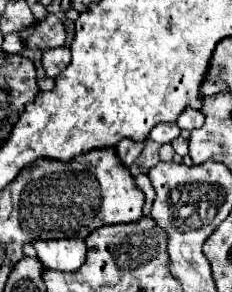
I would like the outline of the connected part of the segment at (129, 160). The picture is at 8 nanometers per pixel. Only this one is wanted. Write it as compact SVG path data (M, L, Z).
M124 139L114 147L114 151L120 157L120 163L124 163L124 167L130 167L134 163L134 159L140 155L142 147L144 147L144 143L134 143L134 141Z

